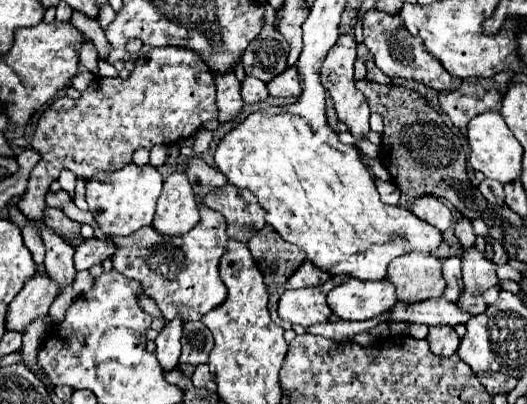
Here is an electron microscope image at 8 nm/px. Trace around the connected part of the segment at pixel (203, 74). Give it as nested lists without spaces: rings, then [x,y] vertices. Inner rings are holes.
[[[175,47],[143,53],[127,79],[97,77],[79,99],[55,99],[37,121],[31,147],[41,159],[31,169],[27,193],[17,203],[31,217],[23,229],[23,243],[31,251],[35,265],[41,265],[45,257],[43,241],[37,233],[37,225],[44,224],[45,196],[63,169],[73,171],[77,179],[85,181],[93,179],[99,171],[119,171],[131,163],[139,147],[151,149],[153,145],[173,145],[179,139],[189,139],[211,119],[217,119],[215,79],[195,53]]]

